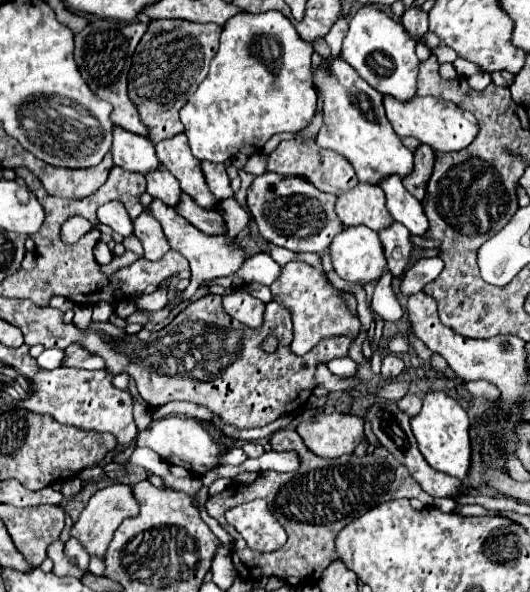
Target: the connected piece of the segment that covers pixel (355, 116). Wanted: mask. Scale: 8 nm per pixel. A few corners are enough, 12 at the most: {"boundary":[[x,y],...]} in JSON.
{"boundary":[[343,58],[313,84],[317,144],[349,158],[359,182],[409,176],[413,152],[383,94]]}

